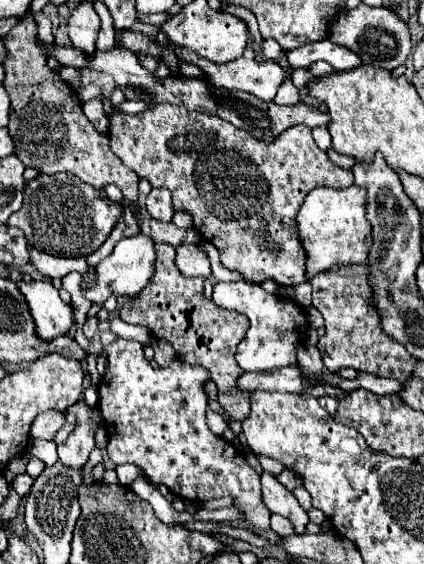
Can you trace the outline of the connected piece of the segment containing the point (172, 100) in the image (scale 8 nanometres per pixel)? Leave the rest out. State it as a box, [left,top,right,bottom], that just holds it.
[41,46,331,142]

